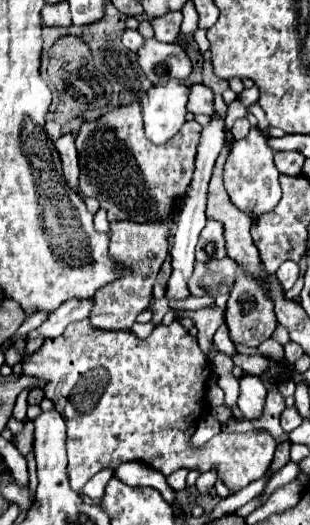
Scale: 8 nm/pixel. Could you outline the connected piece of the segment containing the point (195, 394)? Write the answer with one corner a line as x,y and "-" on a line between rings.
175,318
169,326
159,324
153,334
143,340
137,338
131,330
107,332
101,328
93,328
89,320
79,320
75,324
69,324
61,336
45,340
43,346
35,354
23,358
21,364
23,374
45,380
45,386
41,386
43,394
53,401
54,407
65,420
67,472
71,480
75,480
75,492
79,492
83,484
103,468
115,470
119,464
133,460
147,464
163,476
169,476
179,468
199,470
199,474
215,470
217,478
231,492
237,492
253,480
261,478
271,466
277,440
265,430
251,430
245,434
217,434
199,448
193,448
189,444
201,416
209,412
205,394
207,378
211,376
213,368
197,348
197,338
193,338
183,328
179,318

